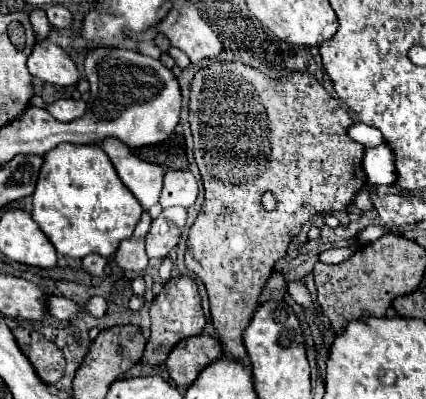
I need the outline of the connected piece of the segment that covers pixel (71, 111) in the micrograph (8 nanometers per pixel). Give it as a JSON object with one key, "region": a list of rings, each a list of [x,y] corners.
{"region":[[[60,99],[60,101],[50,103],[46,111],[50,111],[60,121],[72,121],[72,119],[78,119],[86,111],[86,103],[74,101],[74,99]]]}

